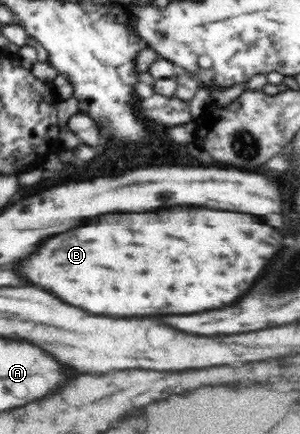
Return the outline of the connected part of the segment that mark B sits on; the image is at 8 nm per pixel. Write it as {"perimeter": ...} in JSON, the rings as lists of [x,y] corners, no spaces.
{"perimeter":[[[181,206],[181,208],[173,208],[171,212],[155,210],[155,212],[147,212],[147,214],[117,214],[117,212],[113,212],[113,214],[93,218],[75,230],[69,230],[65,234],[57,234],[57,236],[45,240],[35,250],[35,254],[31,254],[27,260],[19,262],[17,270],[27,278],[27,282],[45,288],[51,294],[57,294],[63,302],[67,302],[71,306],[79,306],[91,314],[105,314],[105,316],[193,314],[193,312],[203,312],[203,310],[211,310],[211,308],[223,308],[223,306],[239,300],[239,296],[243,296],[243,292],[247,292],[251,288],[255,278],[259,278],[261,270],[273,258],[273,254],[281,248],[281,244],[283,242],[281,242],[281,236],[277,234],[277,230],[269,228],[267,224],[253,222],[249,214],[241,214],[241,212],[223,212],[223,210],[211,210],[211,208],[201,208],[201,206]]]}

